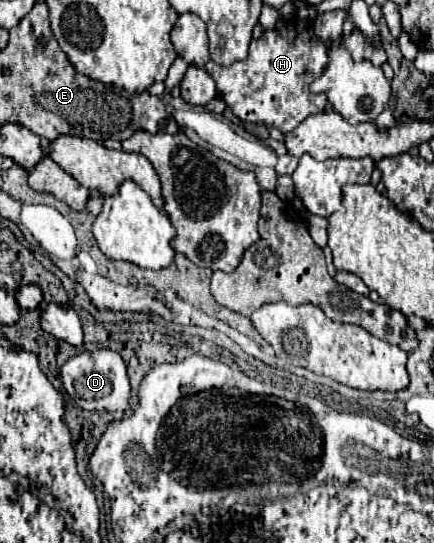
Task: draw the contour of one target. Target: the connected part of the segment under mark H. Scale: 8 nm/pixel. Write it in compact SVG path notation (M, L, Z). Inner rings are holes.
M293 18L285 22L281 28L263 30L261 38L253 38L249 44L249 56L241 62L235 62L231 66L219 66L217 62L207 62L205 70L211 74L211 78L217 82L219 96L225 100L225 104L233 110L233 114L241 122L261 124L267 128L277 128L283 134L291 132L303 118L311 114L321 114L327 96L325 94L311 94L309 84L323 74L323 70L329 66L329 52L327 48L343 44L355 62L369 60L375 66L381 66L387 62L385 50L381 42L371 44L367 36L355 28L351 34L341 34L337 40L319 40L313 30L313 20L301 20Z

